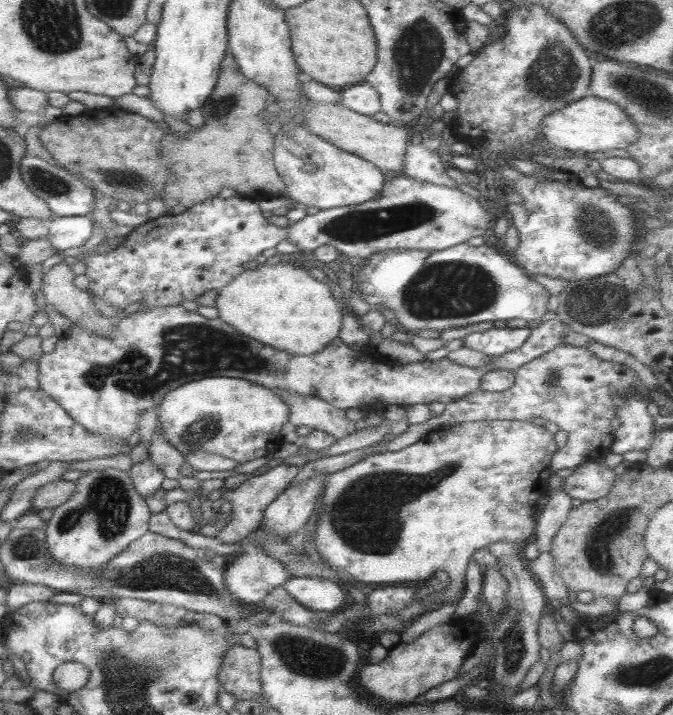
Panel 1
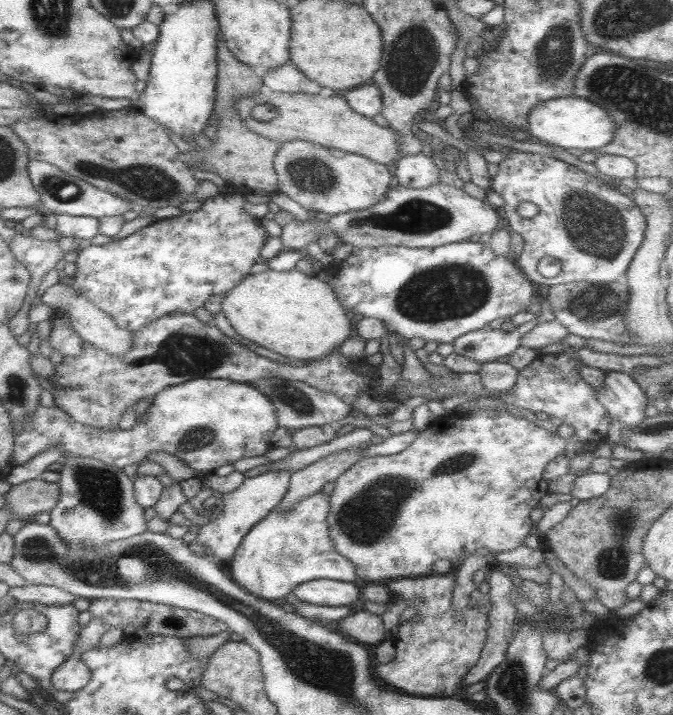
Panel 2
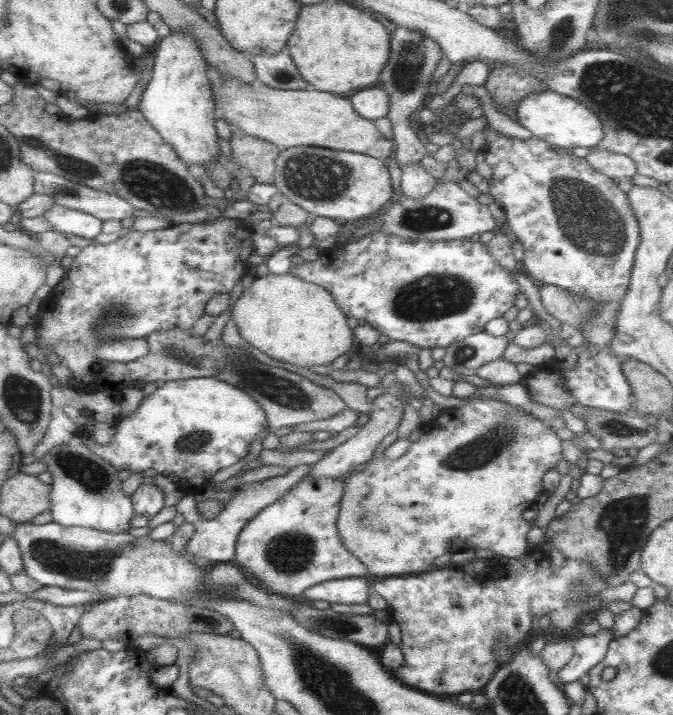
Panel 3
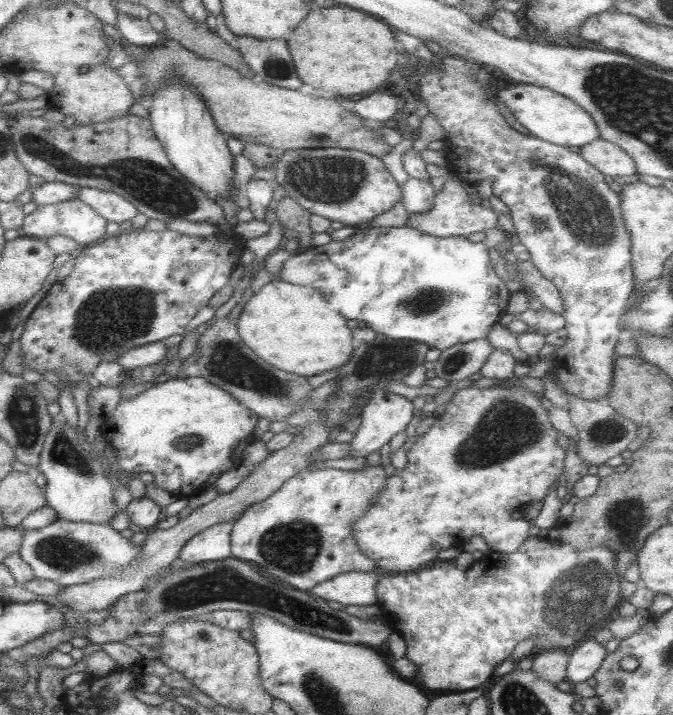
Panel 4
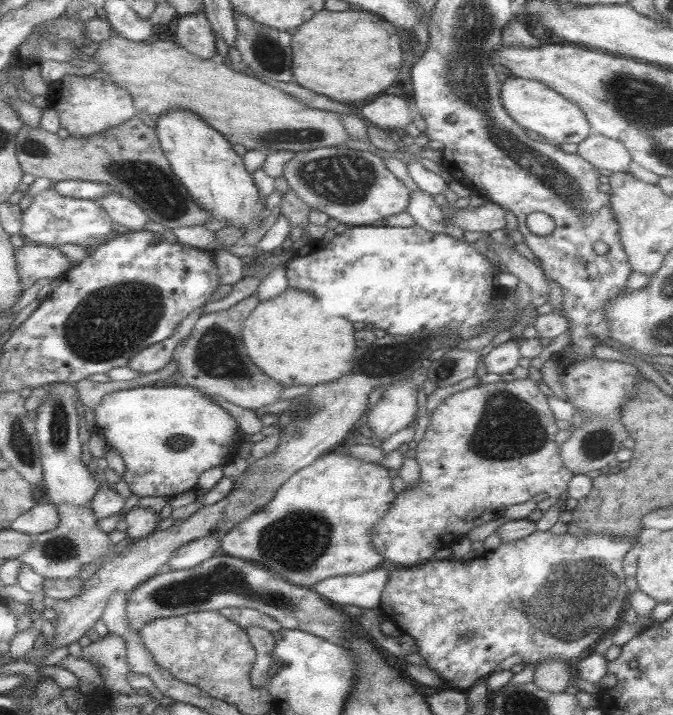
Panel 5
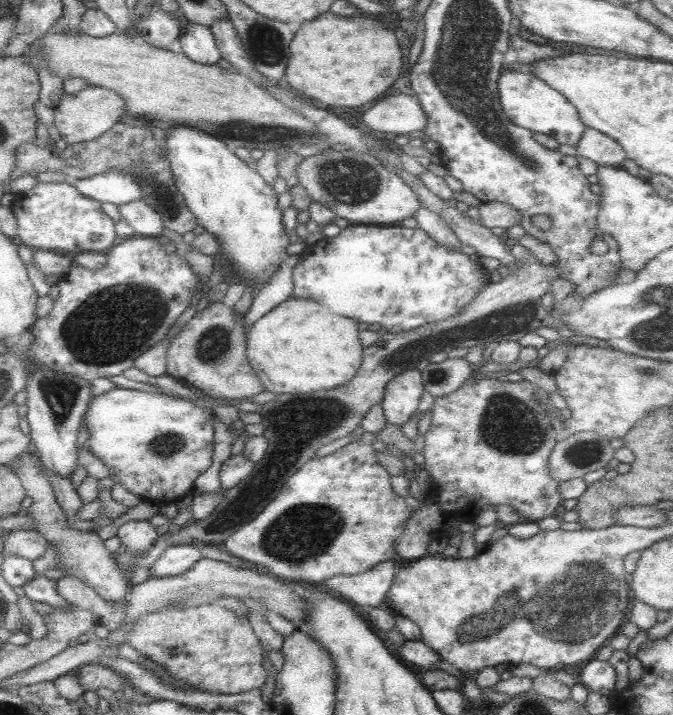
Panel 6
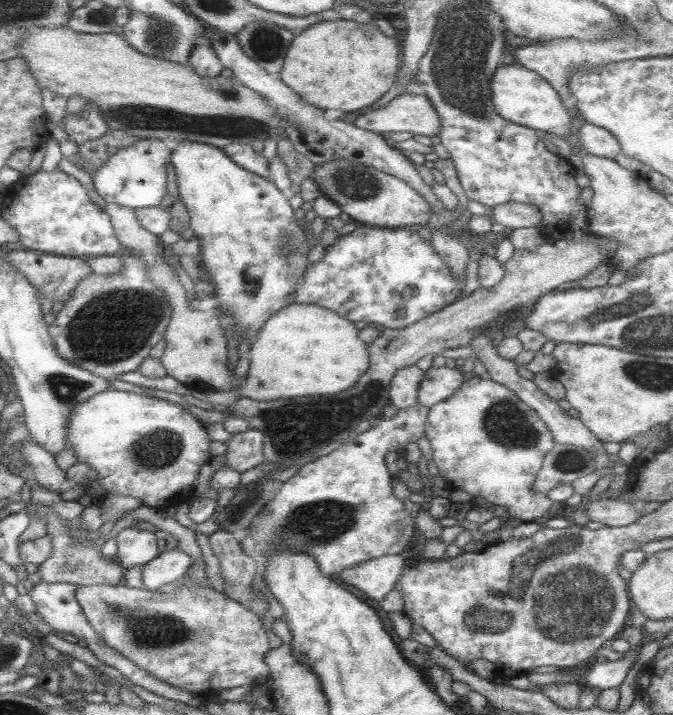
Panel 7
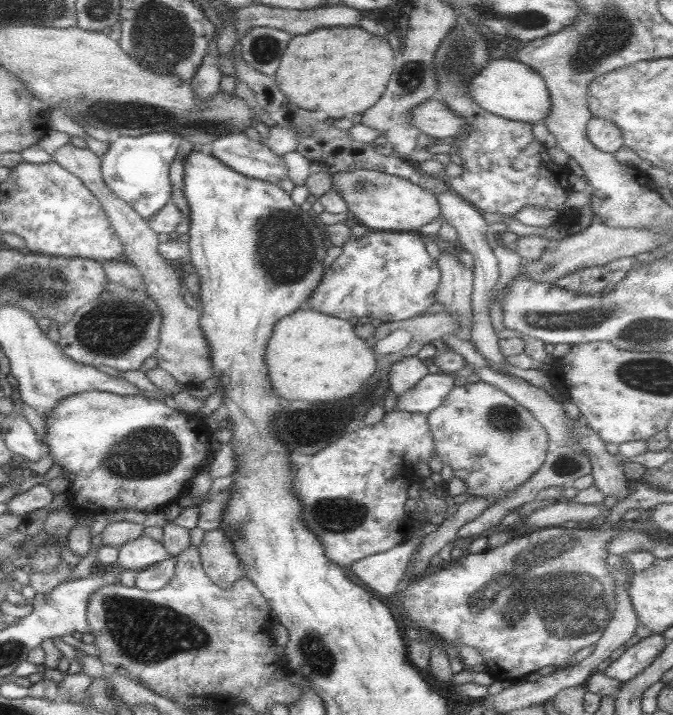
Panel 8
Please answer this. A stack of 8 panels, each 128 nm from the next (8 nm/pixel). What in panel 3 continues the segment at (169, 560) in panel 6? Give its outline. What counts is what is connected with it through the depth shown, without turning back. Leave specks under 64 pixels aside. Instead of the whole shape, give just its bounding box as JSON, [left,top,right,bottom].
[175,465,310,562]

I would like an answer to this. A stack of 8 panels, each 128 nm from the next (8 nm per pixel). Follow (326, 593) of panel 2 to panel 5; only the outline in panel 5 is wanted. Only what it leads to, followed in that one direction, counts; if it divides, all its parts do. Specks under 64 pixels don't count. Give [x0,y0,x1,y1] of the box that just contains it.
[309,565,389,609]

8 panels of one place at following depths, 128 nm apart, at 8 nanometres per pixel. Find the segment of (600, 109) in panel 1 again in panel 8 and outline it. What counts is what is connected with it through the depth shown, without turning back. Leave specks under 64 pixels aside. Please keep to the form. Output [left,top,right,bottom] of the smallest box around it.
[465,60,549,124]

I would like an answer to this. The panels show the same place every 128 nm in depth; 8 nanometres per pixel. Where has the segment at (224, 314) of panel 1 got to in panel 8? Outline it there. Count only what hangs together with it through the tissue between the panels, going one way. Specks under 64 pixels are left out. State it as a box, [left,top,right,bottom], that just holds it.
[263,308,375,404]

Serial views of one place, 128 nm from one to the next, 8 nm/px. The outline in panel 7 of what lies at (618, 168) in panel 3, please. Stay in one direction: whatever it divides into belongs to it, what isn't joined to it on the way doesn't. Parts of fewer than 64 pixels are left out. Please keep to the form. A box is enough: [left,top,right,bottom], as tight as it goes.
[577,123,620,160]

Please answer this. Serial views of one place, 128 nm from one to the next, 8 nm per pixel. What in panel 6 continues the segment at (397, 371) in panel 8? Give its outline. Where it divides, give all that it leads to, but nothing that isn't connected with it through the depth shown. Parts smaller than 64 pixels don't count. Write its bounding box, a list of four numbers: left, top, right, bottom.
[380,369,423,427]

